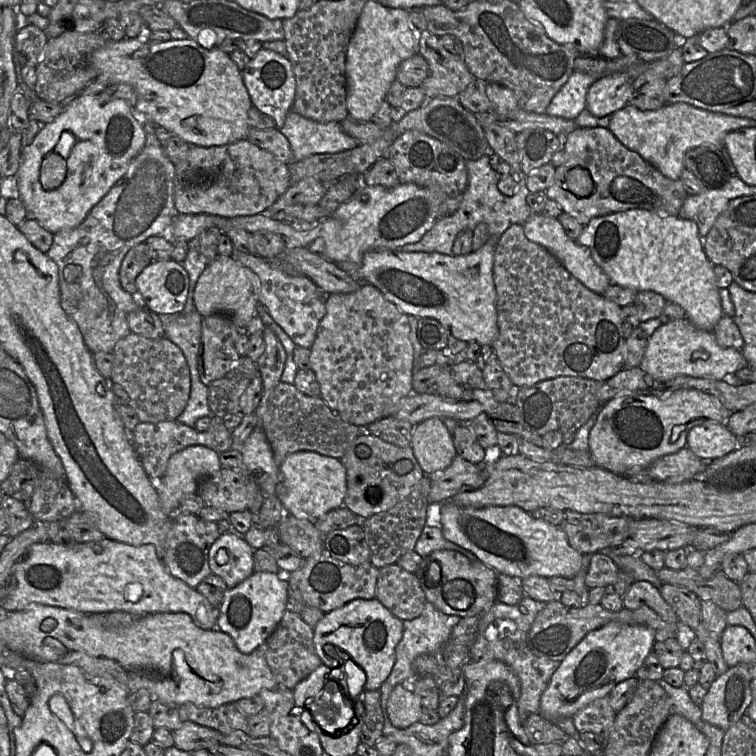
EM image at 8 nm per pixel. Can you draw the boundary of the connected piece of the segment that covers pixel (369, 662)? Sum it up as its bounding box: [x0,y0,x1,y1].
[314,599,403,690]

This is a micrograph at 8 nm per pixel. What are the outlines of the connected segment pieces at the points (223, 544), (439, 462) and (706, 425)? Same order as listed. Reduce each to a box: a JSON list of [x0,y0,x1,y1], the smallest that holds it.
[[209,533,255,588],[410,417,457,475],[686,421,739,462]]

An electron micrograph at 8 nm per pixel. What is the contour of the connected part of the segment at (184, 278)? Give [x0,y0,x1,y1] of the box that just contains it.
[136,260,189,315]

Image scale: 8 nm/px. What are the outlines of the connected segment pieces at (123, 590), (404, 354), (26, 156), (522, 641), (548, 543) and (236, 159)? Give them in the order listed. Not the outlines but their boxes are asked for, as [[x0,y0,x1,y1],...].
[[1,538,220,629],[309,283,414,428],[16,94,146,233],[471,595,560,729],[430,502,583,579],[174,139,291,218]]

